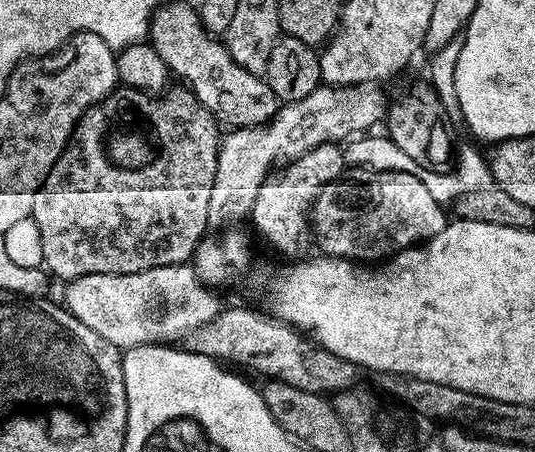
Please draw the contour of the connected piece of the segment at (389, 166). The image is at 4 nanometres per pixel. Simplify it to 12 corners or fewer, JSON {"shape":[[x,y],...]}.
{"shape":[[386,135],[352,138],[343,149],[354,168],[397,170],[429,187],[447,207],[493,185],[474,144],[445,173],[422,169]]}

